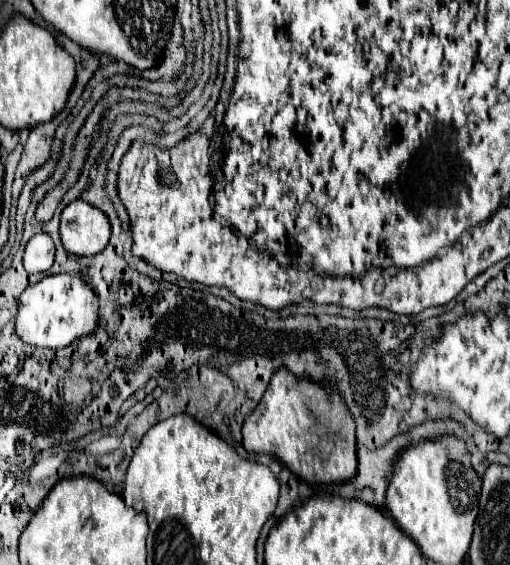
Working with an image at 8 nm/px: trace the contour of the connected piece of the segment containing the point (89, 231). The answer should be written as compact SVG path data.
M75 200L61 214L59 234L67 254L95 256L107 246L111 230L101 210L83 200Z

